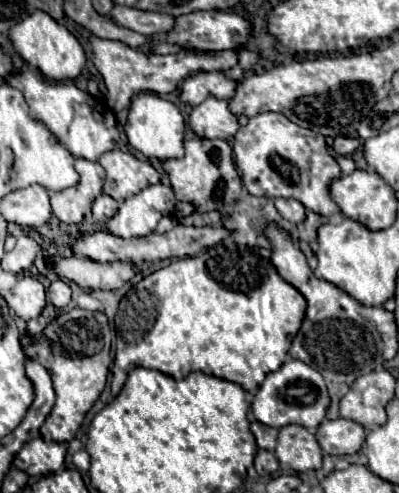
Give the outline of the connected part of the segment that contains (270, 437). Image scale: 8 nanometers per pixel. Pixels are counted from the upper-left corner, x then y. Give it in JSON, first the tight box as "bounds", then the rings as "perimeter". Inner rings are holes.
{"bounds":[251,421,277,451],"perimeter":[[[253,421],[251,423],[251,431],[255,435],[255,441],[261,449],[269,449],[273,451],[275,449],[275,443],[277,443],[277,431],[273,427],[267,427],[267,425],[261,425],[259,421]]]}

